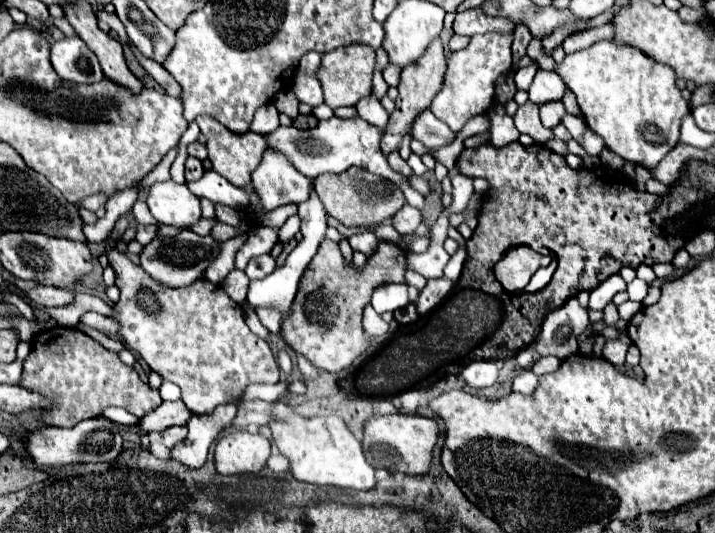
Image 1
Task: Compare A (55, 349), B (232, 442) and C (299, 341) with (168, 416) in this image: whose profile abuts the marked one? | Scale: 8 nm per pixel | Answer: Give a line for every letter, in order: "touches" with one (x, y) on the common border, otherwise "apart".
A: touches (152, 411)
B: apart
C: apart

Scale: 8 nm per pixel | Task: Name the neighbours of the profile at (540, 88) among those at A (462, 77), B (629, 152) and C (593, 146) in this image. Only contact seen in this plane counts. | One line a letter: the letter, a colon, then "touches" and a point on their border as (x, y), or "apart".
A: apart
B: touches (560, 78)
C: apart

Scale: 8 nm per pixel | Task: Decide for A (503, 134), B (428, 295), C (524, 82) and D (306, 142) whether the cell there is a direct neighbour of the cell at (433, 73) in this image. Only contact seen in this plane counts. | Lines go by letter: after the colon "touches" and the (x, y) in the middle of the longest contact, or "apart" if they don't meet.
A: apart
B: apart
C: apart
D: touches (381, 146)

